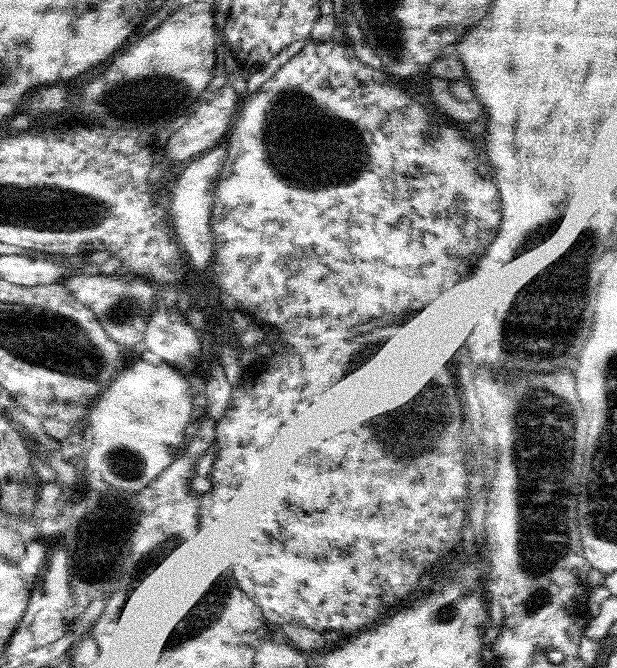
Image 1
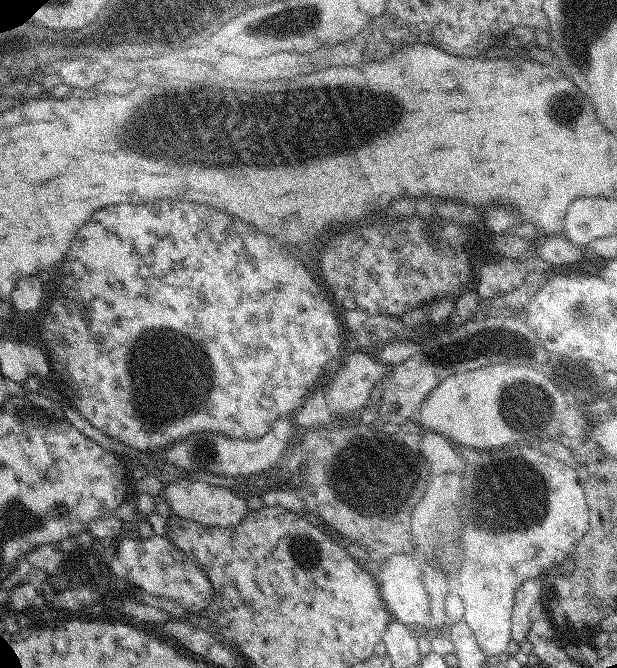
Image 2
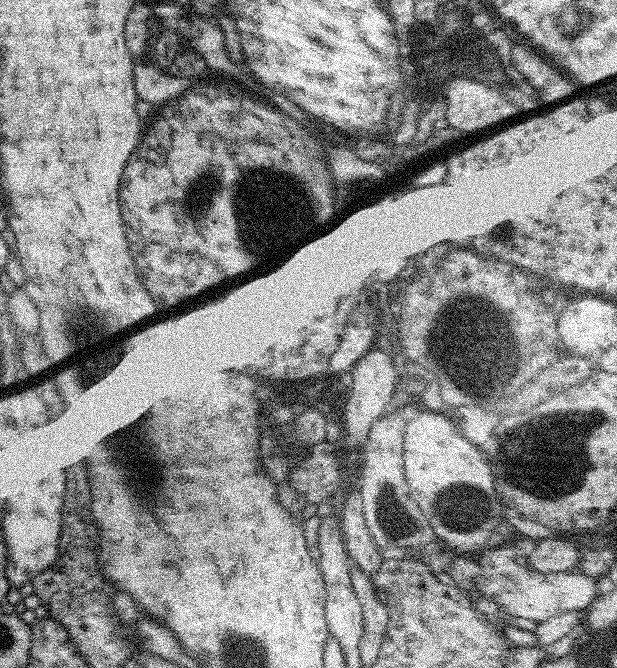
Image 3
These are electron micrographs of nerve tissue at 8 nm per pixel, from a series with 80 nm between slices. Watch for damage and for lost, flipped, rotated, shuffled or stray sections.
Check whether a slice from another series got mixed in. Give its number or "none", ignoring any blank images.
none

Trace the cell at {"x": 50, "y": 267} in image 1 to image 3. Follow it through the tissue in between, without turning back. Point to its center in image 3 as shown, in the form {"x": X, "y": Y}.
{"x": 585, "y": 328}

